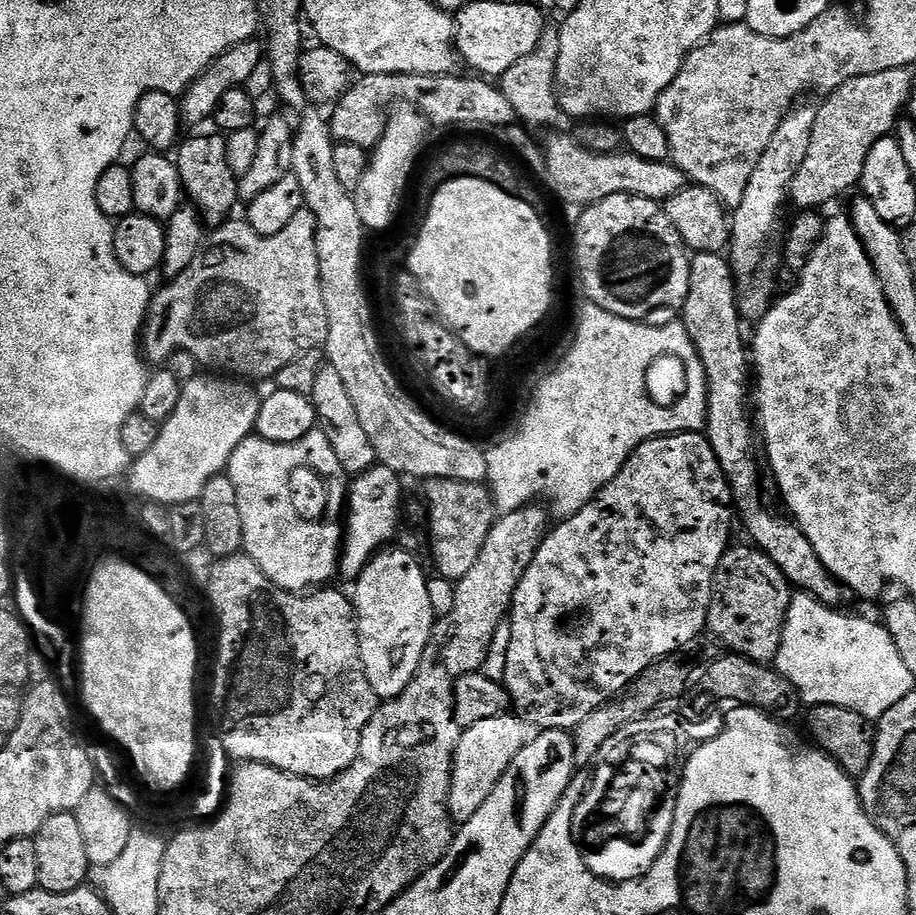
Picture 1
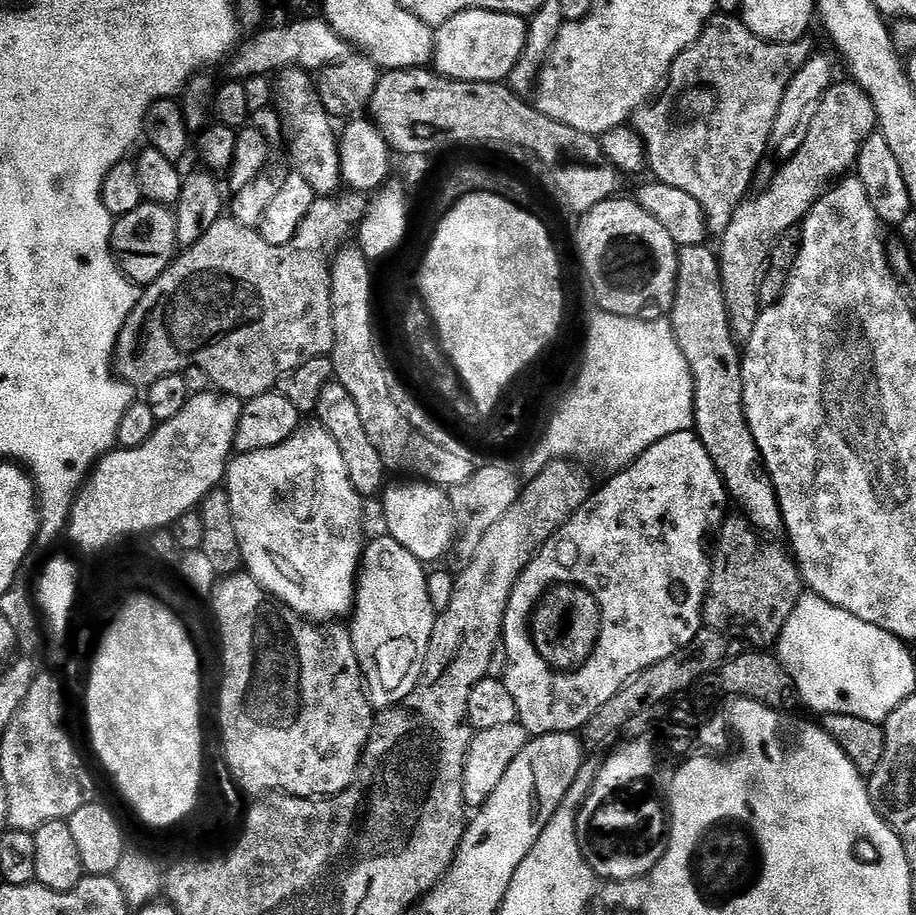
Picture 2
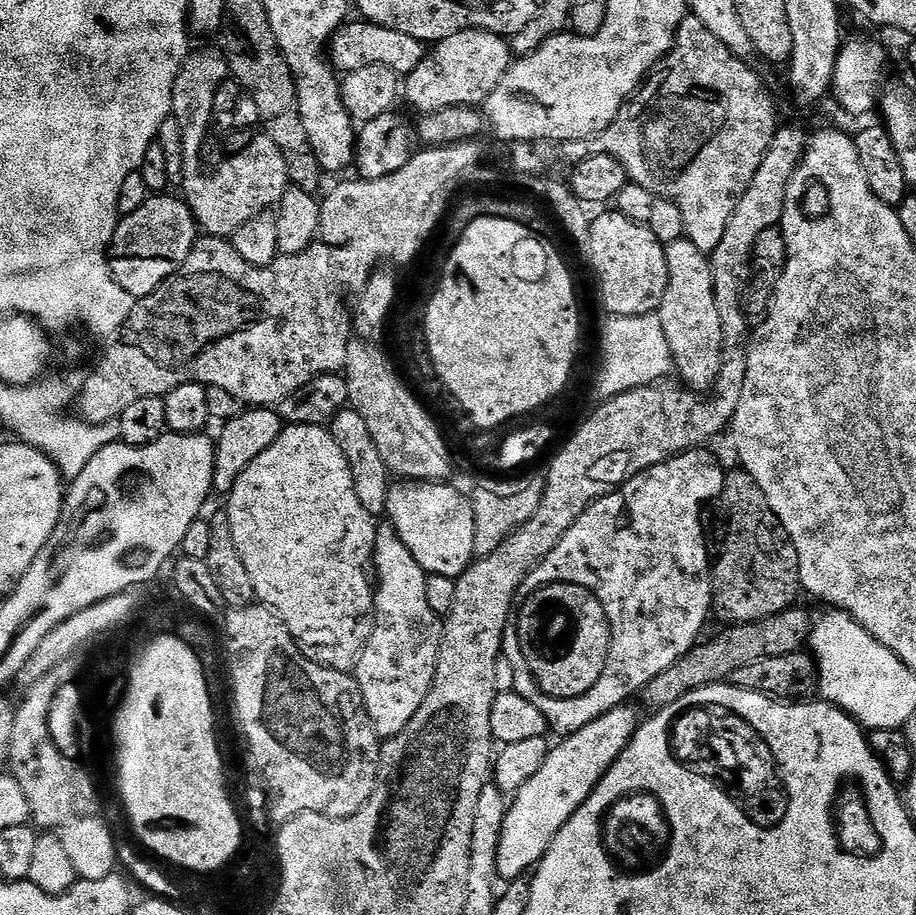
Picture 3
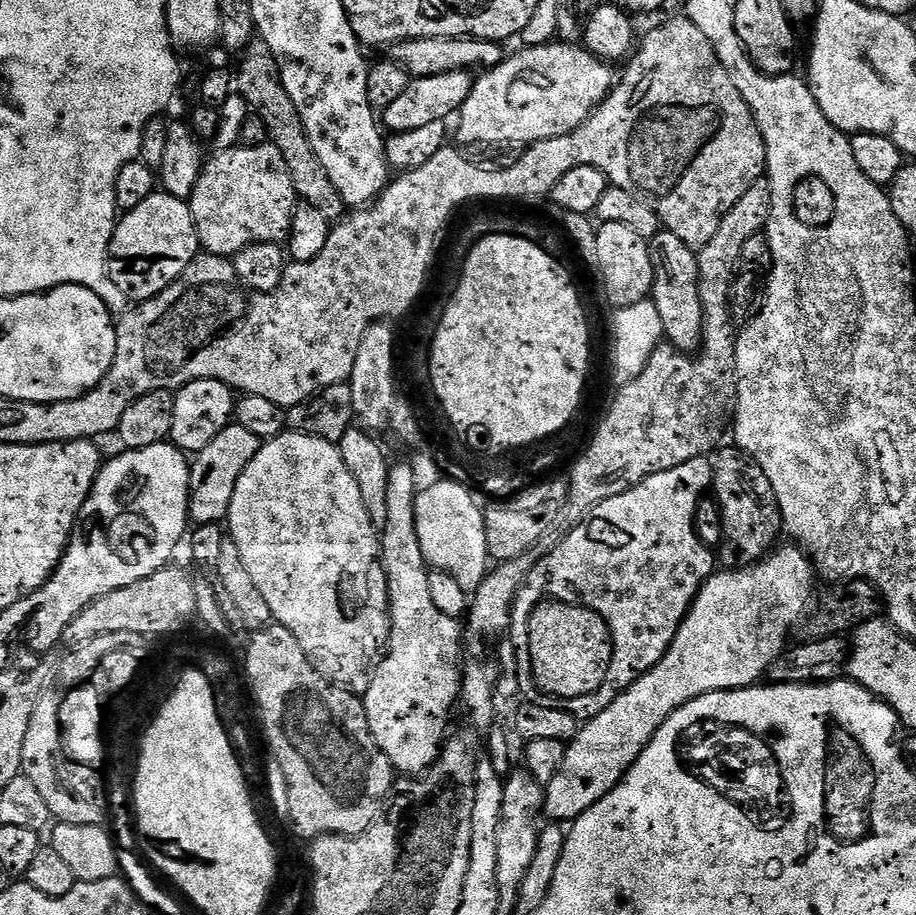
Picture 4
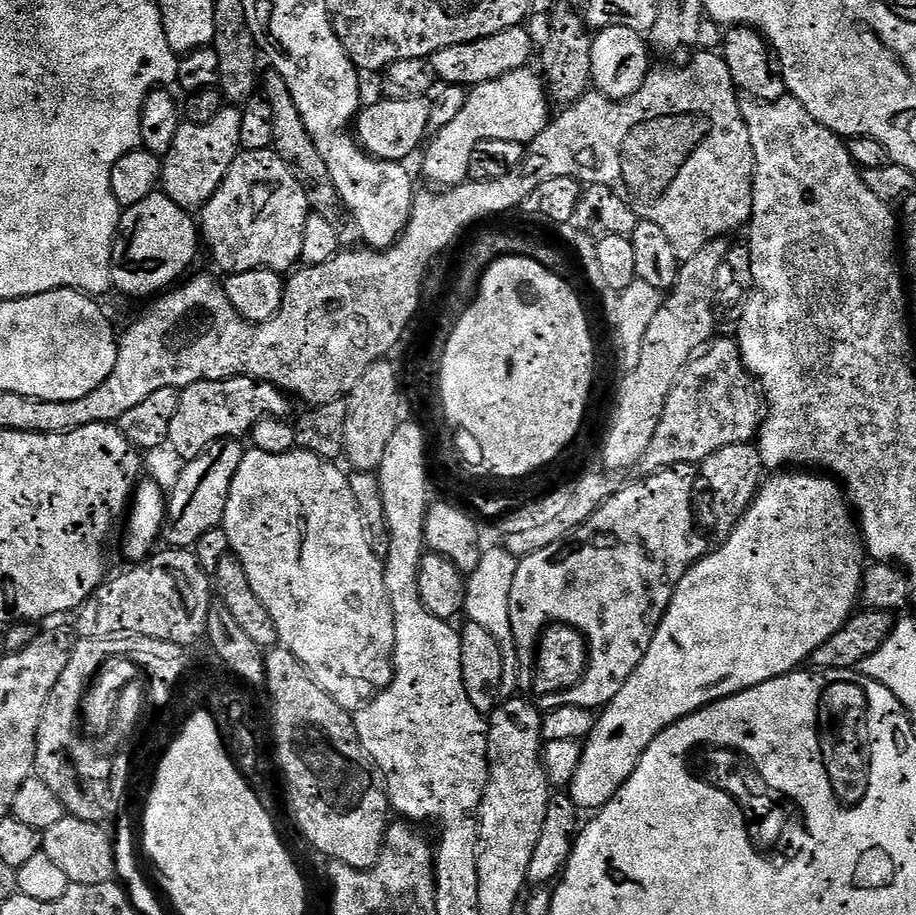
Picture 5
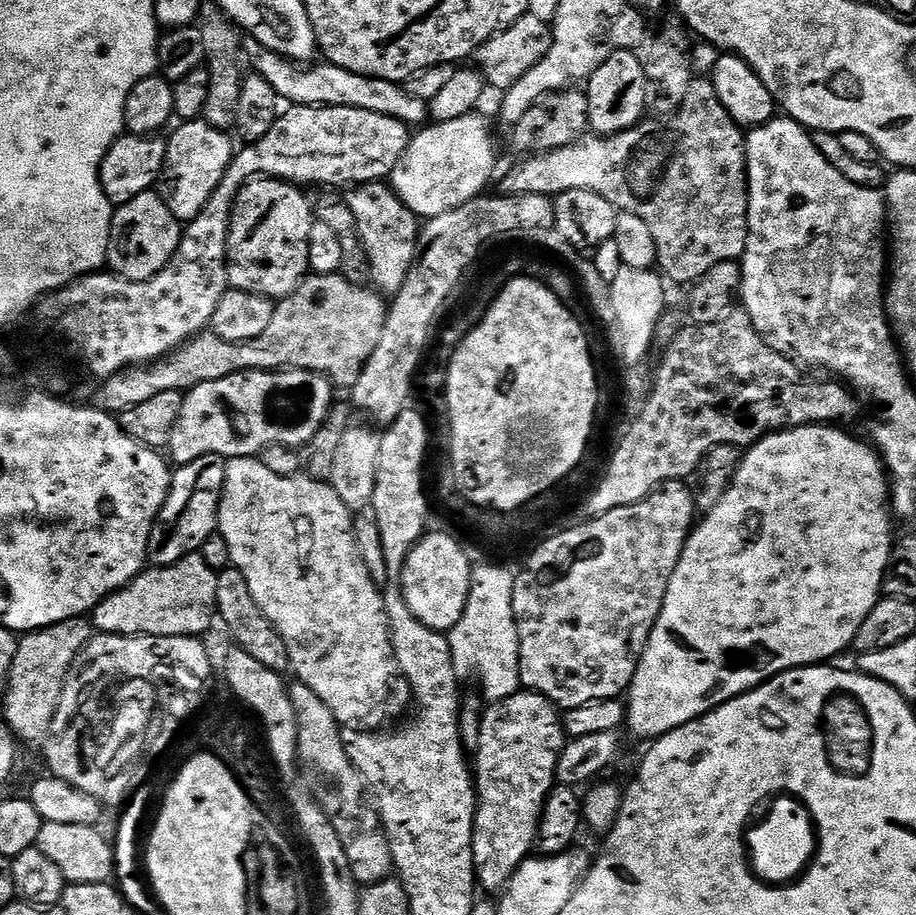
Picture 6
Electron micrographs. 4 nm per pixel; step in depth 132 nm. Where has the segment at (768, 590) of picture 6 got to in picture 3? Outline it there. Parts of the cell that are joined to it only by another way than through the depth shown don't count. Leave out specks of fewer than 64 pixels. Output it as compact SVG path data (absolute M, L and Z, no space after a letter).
M621 706L602 714L602 718L590 722L590 726L573 736L561 739L560 745L549 751L542 770L514 793L508 805L496 859L496 874L501 881L519 880L535 869L546 850L550 850L558 830L562 830L578 806L590 798L594 786L598 786L606 770L610 770L622 750L626 750L637 727L638 719L632 706Z

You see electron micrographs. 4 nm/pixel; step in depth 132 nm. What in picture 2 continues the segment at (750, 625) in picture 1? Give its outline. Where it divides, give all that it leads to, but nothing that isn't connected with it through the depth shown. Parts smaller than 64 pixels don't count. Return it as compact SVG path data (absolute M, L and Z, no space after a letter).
M735 515L725 522L716 552L714 548L712 581L704 600L704 624L729 638L749 640L752 646L772 646L779 641L806 585L800 578L799 564L783 543L771 544L771 539L761 535L746 515Z

